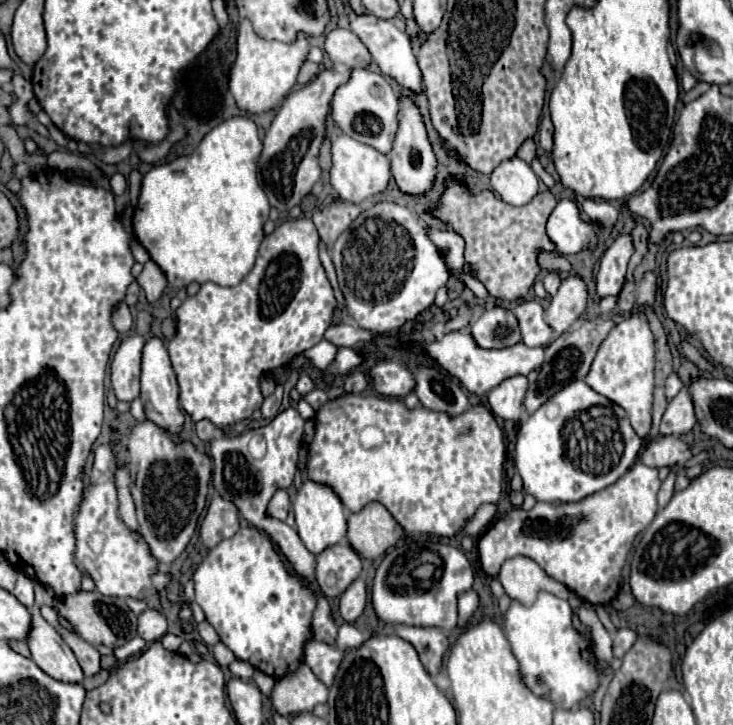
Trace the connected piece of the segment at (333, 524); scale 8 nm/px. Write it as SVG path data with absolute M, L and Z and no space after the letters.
M311 480L303 482L301 490L297 492L297 498L293 502L293 512L295 512L295 524L297 524L297 532L305 544L305 548L311 554L319 554L327 548L331 548L331 544L339 544L345 538L347 532L347 518L345 518L345 508L341 504L341 500L337 498L337 494L323 484L315 484Z

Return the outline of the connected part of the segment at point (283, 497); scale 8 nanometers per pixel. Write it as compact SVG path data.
M285 490L275 492L275 496L271 498L269 506L267 506L267 516L277 518L277 520L285 520L287 518L287 510L289 510L289 496Z

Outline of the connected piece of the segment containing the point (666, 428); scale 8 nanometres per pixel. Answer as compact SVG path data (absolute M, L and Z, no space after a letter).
M683 388L679 392L679 396L675 396L663 418L661 418L661 426L659 426L659 434L661 436L671 436L671 434L687 434L693 424L695 424L695 414L693 414L693 402L691 396L687 392L687 388Z

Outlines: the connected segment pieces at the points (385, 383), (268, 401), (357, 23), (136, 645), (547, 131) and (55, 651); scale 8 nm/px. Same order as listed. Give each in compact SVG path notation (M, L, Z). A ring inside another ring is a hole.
M381 360L375 368L371 368L371 378L375 390L389 398L401 400L415 390L415 380L411 380L411 372L393 360Z
M277 384L275 392L271 396L267 396L261 404L261 412L263 412L263 418L273 418L279 410L281 410L281 398L283 398L283 388Z
M351 12L349 16L351 20L351 30L359 36L359 40L367 46L367 50L371 52L375 64L381 68L381 72L389 78L393 78L403 90L409 90L411 94L421 94L423 92L423 78L421 78L421 70L417 66L417 58L411 50L411 42L409 36L401 30L395 28L393 20L381 20L377 16L357 16Z
M133 638L131 642L127 642L127 644L123 644L123 646L119 646L119 648L115 648L113 650L113 656L119 660L117 664L123 664L127 658L131 658L131 656L135 656L135 654L139 654L143 648L147 646L147 642L143 640L143 638Z
M543 116L543 120L541 120L541 126L539 126L539 144L547 152L551 152L551 148L553 148L553 124L551 124L549 116Z
M35 601L31 608L31 636L27 636L27 646L35 664L47 672L51 678L61 682L81 682L83 672L65 644L65 640L47 624L40 614L40 604Z

